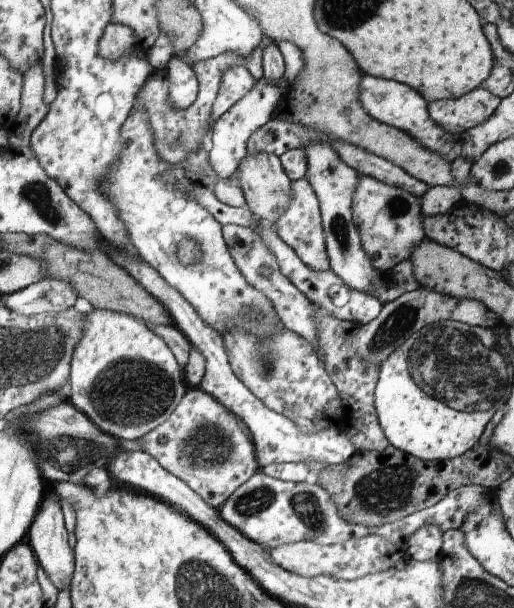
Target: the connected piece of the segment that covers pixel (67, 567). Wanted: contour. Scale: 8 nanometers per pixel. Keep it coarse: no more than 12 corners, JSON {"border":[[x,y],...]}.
{"border":[[59,495],[44,498],[28,540],[57,589],[70,585],[75,553]]}

